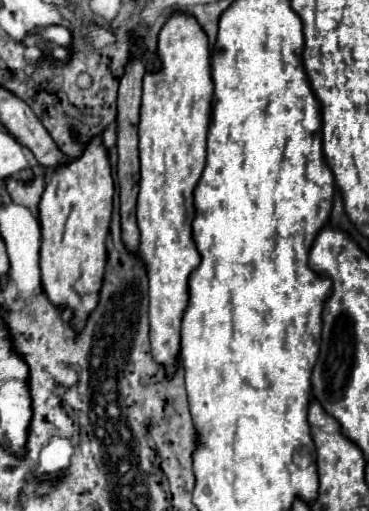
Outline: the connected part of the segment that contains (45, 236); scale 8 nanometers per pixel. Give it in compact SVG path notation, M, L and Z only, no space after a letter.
M95 137L81 159L49 171L51 181L39 203L41 217L41 283L47 299L59 309L71 311L75 333L99 303L105 271L105 239L113 207L113 179L101 137Z

